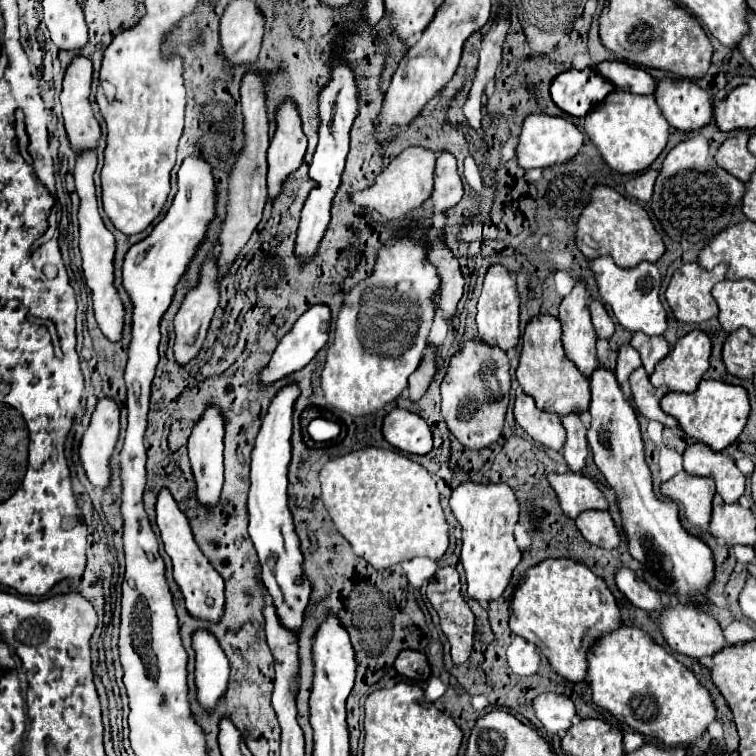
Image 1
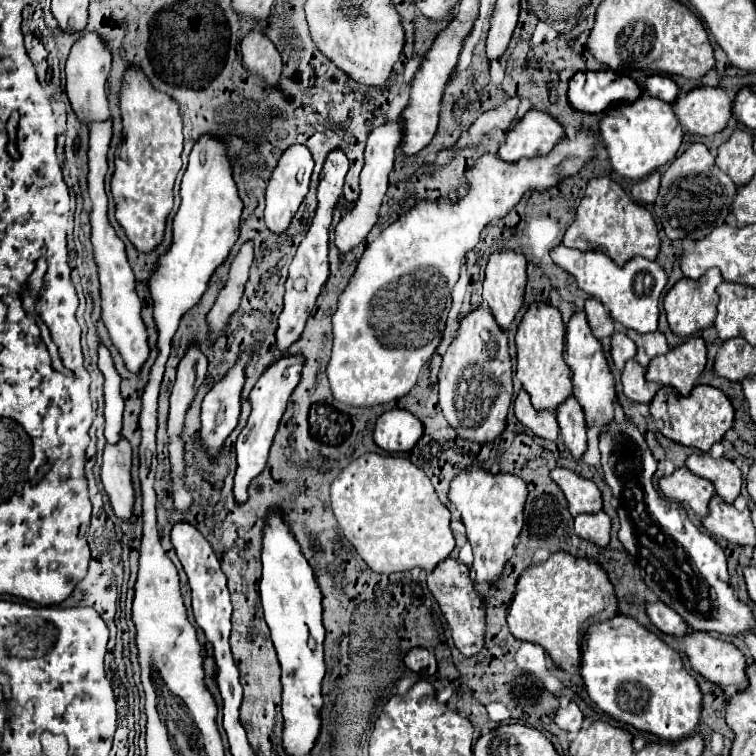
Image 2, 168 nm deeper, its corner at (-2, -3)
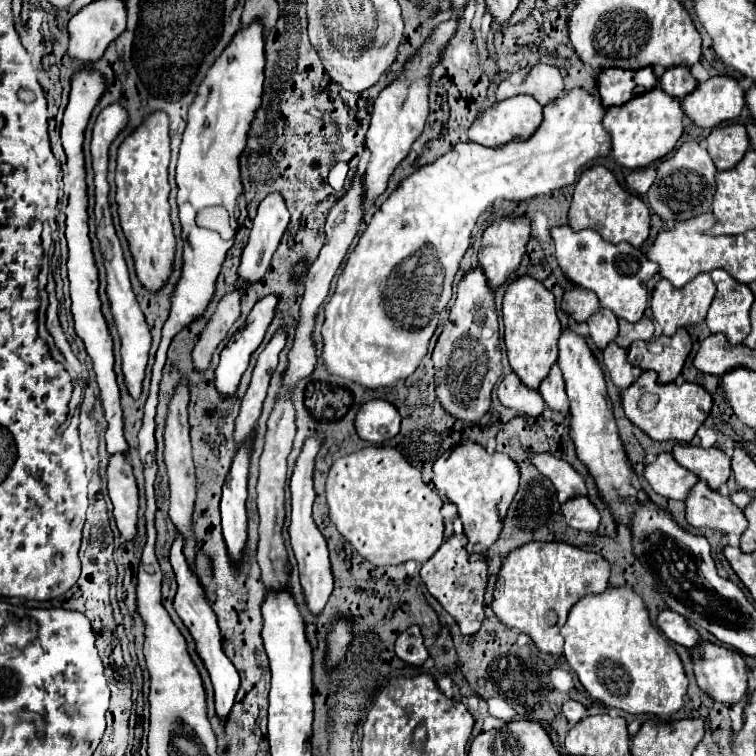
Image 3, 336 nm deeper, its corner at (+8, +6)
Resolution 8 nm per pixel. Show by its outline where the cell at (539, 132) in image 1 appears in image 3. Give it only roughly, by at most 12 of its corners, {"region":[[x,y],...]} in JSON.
{"region":[[512,96],[484,110],[468,138],[494,148],[528,140],[542,106]]}

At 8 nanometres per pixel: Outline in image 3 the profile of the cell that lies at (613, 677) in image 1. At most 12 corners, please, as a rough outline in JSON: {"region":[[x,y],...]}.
{"region":[[628,586],[576,602],[564,658],[592,698],[668,720],[688,678]]}

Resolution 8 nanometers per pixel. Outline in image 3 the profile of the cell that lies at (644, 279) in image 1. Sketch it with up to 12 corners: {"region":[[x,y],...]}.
{"region":[[552,228],[564,276],[638,322],[658,272],[640,248]]}

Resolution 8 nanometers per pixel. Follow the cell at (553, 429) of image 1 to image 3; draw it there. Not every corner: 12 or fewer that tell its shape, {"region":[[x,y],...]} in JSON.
{"region":[[512,372],[498,384],[506,408],[538,416],[544,400]]}

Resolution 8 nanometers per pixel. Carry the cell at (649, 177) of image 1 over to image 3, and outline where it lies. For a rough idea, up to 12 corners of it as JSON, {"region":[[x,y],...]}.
{"region":[[654,166],[632,170],[626,188],[644,196],[656,178]]}

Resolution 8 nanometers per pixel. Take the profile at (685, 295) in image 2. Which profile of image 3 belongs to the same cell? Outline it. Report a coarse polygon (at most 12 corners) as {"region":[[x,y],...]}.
{"region":[[700,274],[684,288],[660,280],[652,314],[664,336],[706,318],[716,286]]}

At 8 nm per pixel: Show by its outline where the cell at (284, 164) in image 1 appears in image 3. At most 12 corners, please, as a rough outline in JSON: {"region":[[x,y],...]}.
{"region":[[268,194],[242,252],[236,290],[260,282],[288,228],[280,194]]}

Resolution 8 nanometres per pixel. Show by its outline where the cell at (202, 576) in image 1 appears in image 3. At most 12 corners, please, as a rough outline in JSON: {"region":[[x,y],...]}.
{"region":[[172,544],[174,610],[212,678],[216,714],[230,714],[240,686],[222,650],[216,614]]}

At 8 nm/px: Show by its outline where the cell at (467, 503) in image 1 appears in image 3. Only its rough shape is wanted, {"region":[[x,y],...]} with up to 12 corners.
{"region":[[470,440],[434,462],[470,552],[498,540],[518,464]]}

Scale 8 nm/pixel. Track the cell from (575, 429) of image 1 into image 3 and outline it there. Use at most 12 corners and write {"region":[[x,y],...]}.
{"region":[[558,364],[540,382],[538,392],[552,410],[568,410]]}

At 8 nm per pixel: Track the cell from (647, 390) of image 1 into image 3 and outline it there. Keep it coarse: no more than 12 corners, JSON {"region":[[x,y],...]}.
{"region":[[616,342],[604,350],[604,366],[612,382],[622,390],[642,370],[632,366],[626,350]]}

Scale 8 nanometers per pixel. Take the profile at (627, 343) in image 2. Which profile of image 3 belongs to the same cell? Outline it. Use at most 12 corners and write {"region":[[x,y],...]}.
{"region":[[608,308],[588,318],[590,338],[598,348],[618,334],[618,320]]}

